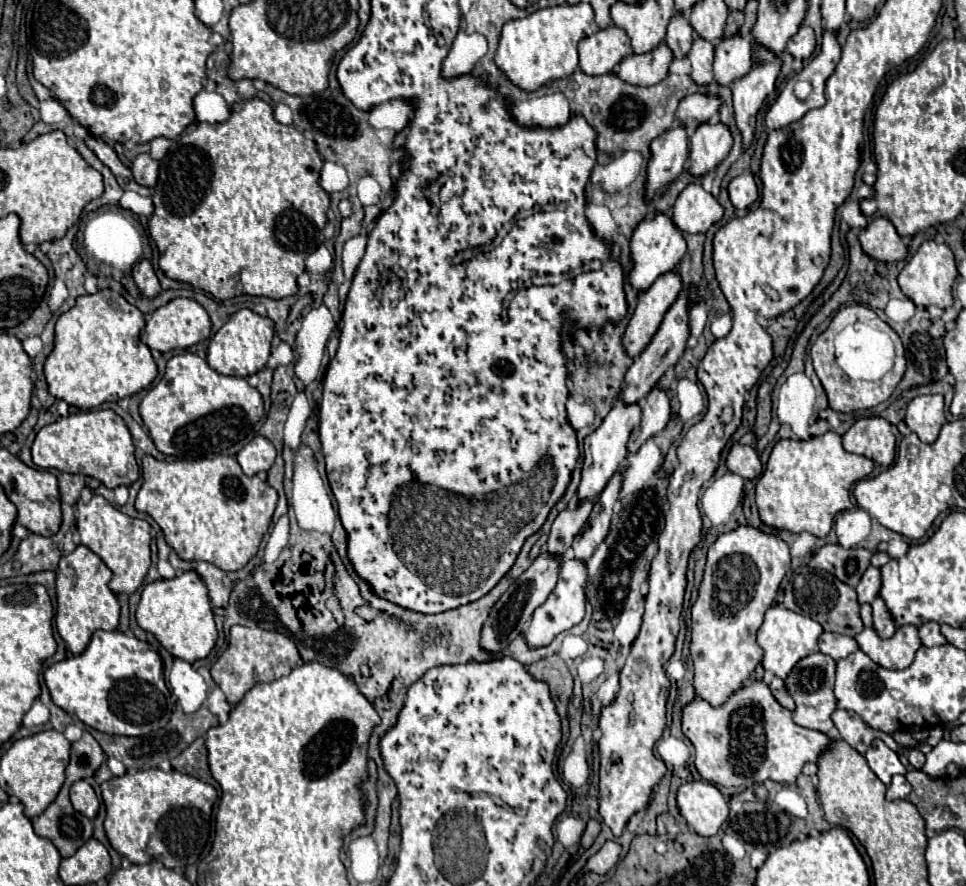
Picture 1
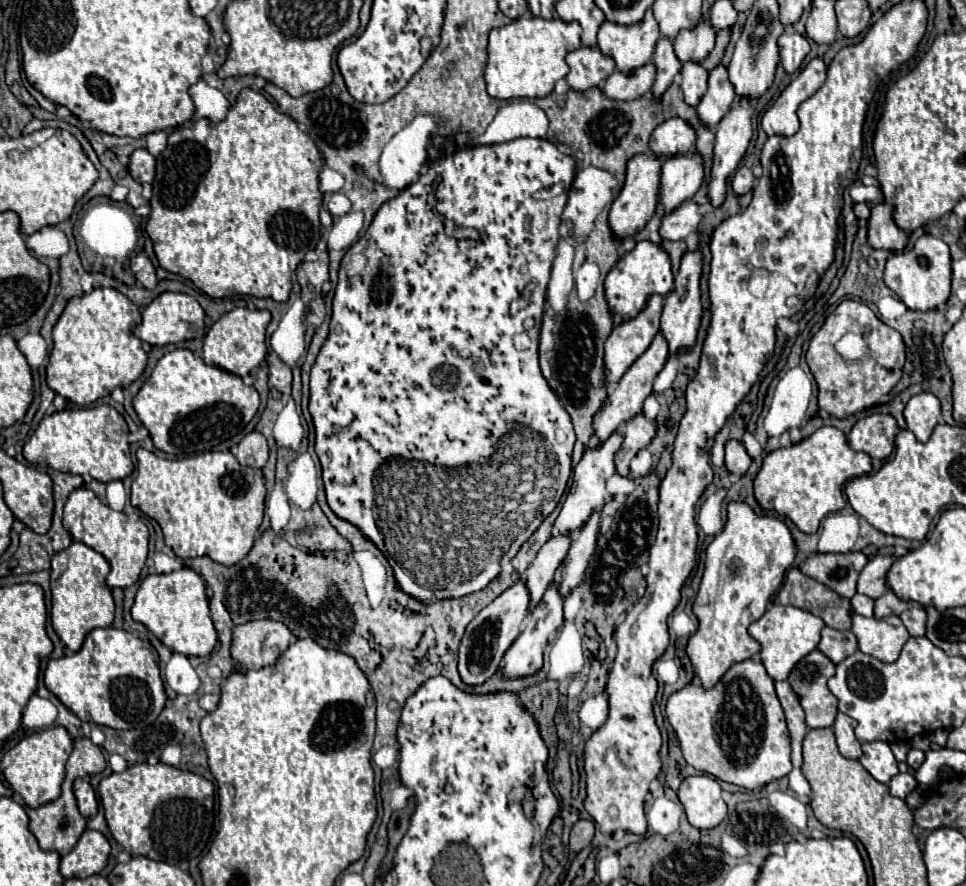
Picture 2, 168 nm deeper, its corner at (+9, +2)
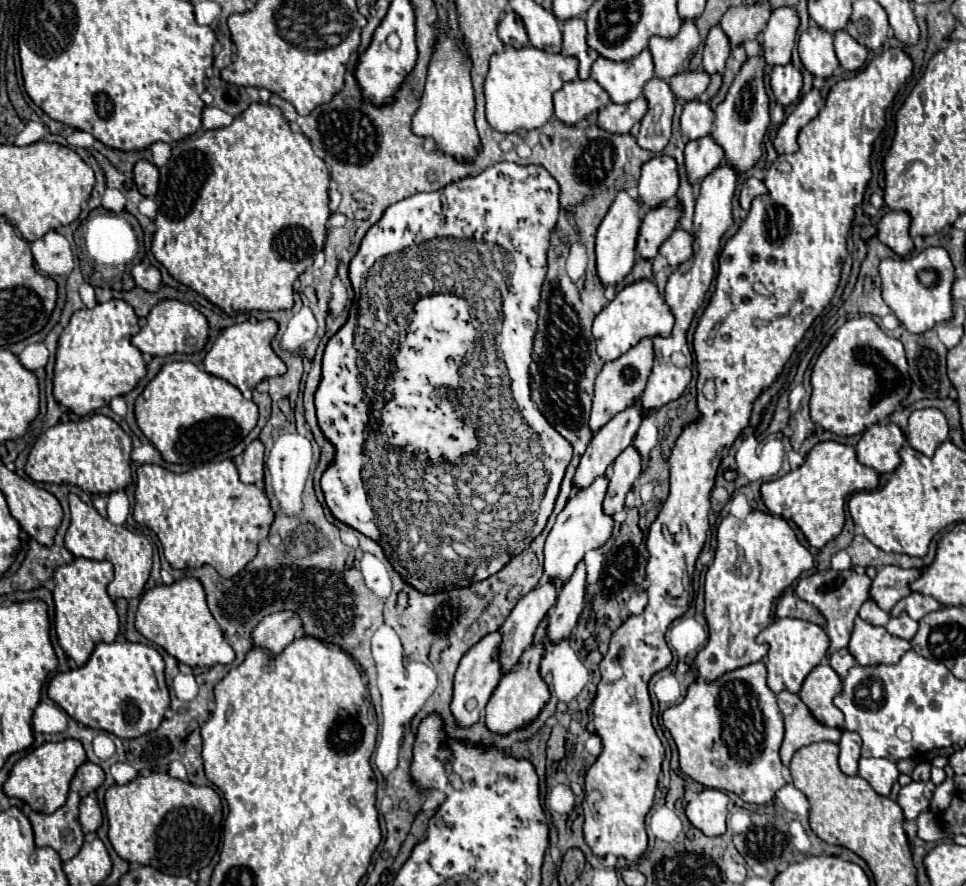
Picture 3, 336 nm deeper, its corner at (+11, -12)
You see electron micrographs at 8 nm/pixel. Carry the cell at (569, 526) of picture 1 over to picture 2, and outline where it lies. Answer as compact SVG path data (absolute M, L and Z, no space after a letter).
M555 533L547 539L547 543L539 549L535 561L527 569L527 589L531 593L531 607L535 607L549 583L553 581L553 575L561 561L567 555L567 549L571 545L571 537L563 537L563 533Z

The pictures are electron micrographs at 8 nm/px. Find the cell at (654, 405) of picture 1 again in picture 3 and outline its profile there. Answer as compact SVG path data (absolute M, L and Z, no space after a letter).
M627 447L617 457L617 461L611 467L611 473L607 475L609 487L607 487L607 495L603 501L605 515L613 517L615 513L619 513L623 509L625 497L631 491L633 483L637 481L639 473L641 473L641 457L639 457L635 447Z

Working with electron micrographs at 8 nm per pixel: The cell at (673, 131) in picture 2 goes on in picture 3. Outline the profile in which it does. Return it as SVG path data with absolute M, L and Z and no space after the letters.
M655 157L641 167L639 205L643 209L657 209L675 197L679 187L677 163L673 157Z

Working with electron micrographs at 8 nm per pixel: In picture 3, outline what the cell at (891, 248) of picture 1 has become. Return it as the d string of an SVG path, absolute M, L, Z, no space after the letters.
M889 211L881 217L877 225L877 237L881 243L891 247L899 257L907 257L913 249L913 239L909 235L911 217L905 211Z

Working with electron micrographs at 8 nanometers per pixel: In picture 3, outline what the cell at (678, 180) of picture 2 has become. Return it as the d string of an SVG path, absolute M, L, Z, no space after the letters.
M661 205L659 209L647 211L641 221L641 227L639 227L637 257L653 261L661 243L675 231L679 217L681 217L679 205L675 205L675 207Z

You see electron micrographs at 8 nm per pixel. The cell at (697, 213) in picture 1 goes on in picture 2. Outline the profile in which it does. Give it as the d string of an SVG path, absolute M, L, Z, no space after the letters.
M687 199L683 201L683 205L679 205L679 209L675 209L675 213L667 213L663 217L659 235L671 241L685 239L689 233L697 231L701 219L703 215L699 213L699 205L693 199Z

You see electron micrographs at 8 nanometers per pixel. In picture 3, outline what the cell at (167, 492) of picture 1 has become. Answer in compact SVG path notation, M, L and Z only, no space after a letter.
M225 459L185 473L173 473L161 465L141 465L133 517L157 533L173 569L211 565L221 577L233 577L257 555L257 545L267 537L275 513L265 491L241 483L235 463Z

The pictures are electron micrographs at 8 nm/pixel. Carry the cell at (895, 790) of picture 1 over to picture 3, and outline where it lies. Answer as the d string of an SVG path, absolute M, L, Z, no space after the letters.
M913 781L913 783L905 785L905 787L901 787L897 803L901 805L905 817L915 819L921 813L929 811L933 791L935 791L935 785L931 781L919 781L919 783Z

